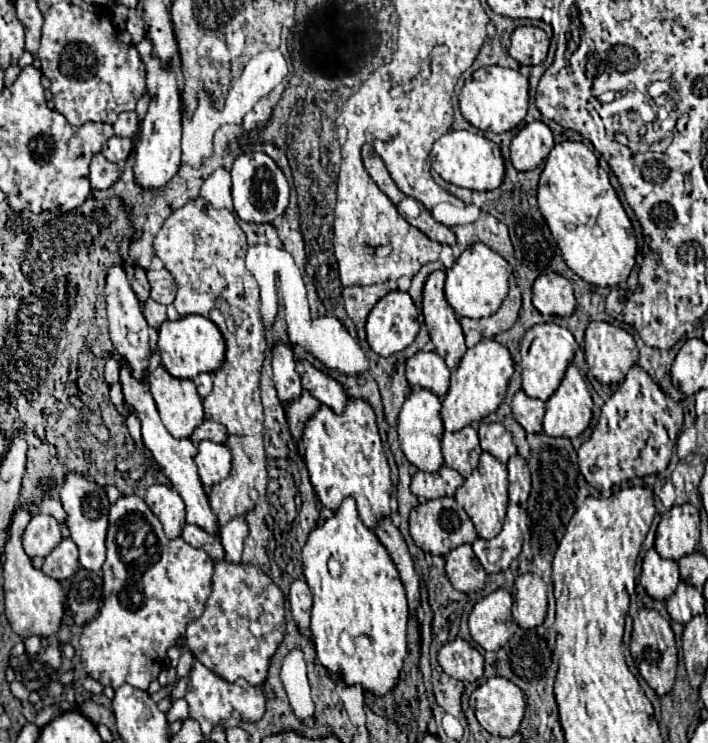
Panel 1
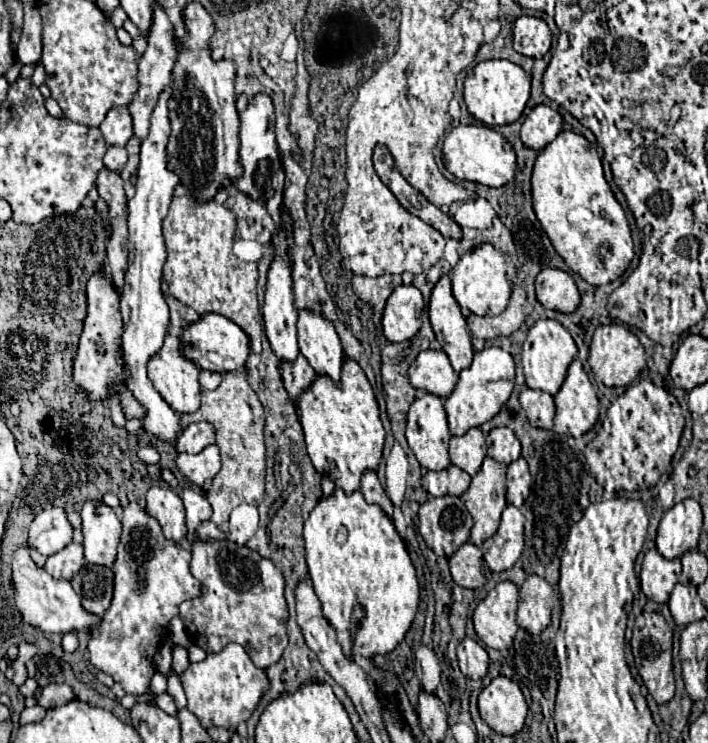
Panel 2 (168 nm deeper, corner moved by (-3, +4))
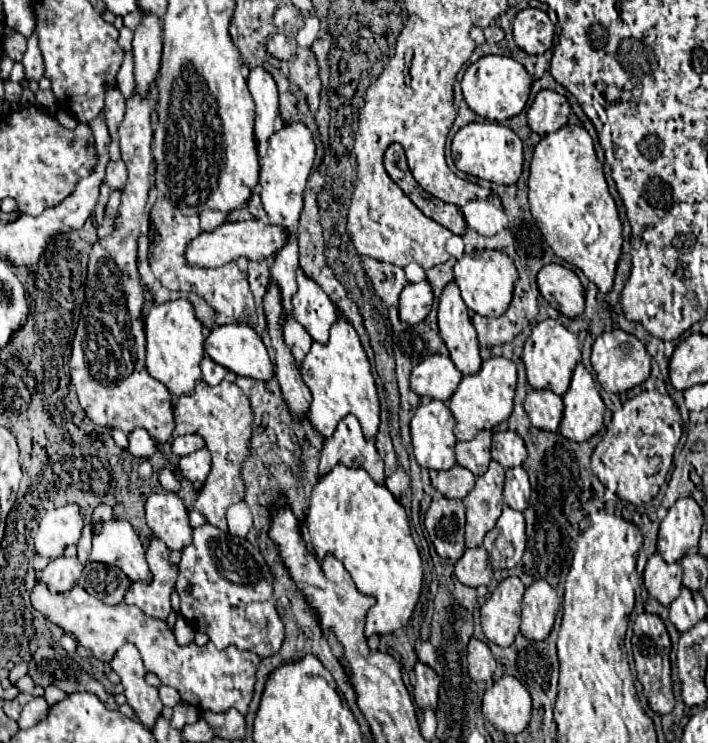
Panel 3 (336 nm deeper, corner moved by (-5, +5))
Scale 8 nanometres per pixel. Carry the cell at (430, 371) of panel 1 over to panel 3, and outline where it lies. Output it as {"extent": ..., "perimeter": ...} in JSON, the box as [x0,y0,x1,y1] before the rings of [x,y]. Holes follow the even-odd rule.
{"extent":[410,354,462,402],"perimeter":[[[434,354],[422,360],[410,378],[410,386],[418,396],[430,396],[434,400],[446,402],[458,388],[462,374],[456,370],[450,356]]]}

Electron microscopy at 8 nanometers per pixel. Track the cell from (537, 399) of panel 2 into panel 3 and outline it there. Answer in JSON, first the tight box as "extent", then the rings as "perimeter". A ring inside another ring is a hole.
{"extent":[524,390,564,432],"perimeter":[[[532,390],[526,396],[524,410],[532,422],[532,426],[540,430],[550,430],[556,432],[562,420],[564,412],[564,402],[562,396],[550,392],[550,390]]]}

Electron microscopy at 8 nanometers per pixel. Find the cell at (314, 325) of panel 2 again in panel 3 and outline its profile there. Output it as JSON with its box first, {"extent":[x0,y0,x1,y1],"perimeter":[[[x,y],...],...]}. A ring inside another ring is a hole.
{"extent":[292,268,336,342],"perimeter":[[[298,268],[296,276],[298,290],[292,296],[292,314],[308,330],[312,340],[328,342],[328,330],[336,320],[336,306],[302,268]]]}

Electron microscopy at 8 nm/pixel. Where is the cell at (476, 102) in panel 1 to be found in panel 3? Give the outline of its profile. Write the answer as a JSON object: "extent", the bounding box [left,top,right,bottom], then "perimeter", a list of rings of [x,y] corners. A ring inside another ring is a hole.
{"extent":[462,56,532,122],"perimeter":[[[484,56],[470,64],[462,76],[462,92],[466,104],[482,118],[492,122],[504,122],[520,114],[530,94],[532,78],[526,68],[508,56]]]}

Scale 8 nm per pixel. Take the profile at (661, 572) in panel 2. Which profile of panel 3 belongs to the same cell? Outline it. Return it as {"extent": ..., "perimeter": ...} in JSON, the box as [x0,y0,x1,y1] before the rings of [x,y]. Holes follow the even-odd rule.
{"extent":[644,554,682,606],"perimeter":[[[654,554],[648,558],[644,570],[644,586],[652,598],[664,606],[670,606],[670,602],[680,596],[682,570],[678,564],[666,564],[660,554]]]}

